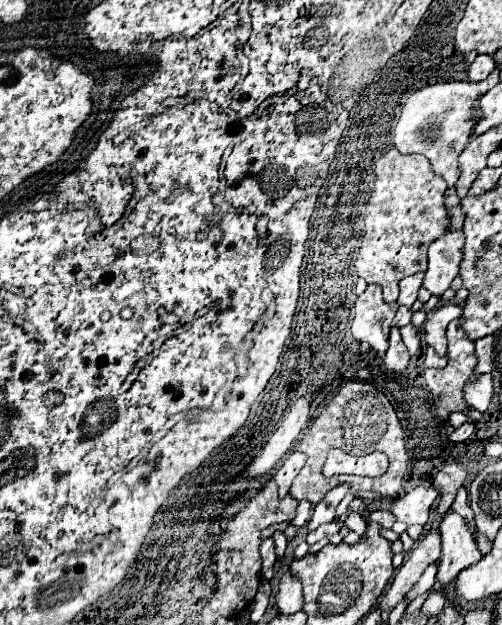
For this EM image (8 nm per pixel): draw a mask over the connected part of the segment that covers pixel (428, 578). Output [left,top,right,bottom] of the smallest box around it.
[406,564,436,602]

